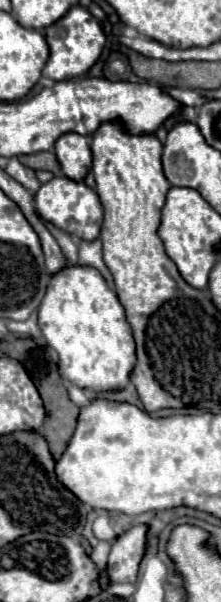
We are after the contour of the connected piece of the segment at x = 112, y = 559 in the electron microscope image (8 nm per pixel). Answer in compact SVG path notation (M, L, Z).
M135 525L121 537L113 541L109 559L107 559L107 575L111 583L135 583L139 561L147 547L147 527Z

